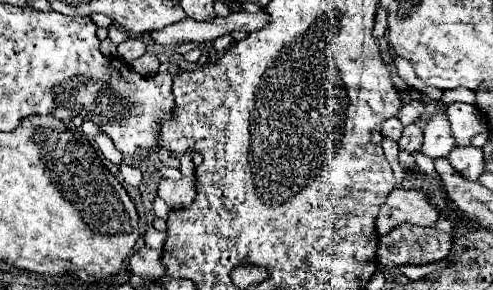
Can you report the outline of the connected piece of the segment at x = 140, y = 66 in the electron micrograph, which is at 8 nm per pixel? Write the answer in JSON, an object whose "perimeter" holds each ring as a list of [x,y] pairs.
{"perimeter":[[[146,53],[144,57],[138,57],[138,59],[134,59],[134,63],[130,63],[130,67],[132,67],[136,73],[144,75],[144,77],[152,77],[152,75],[158,71],[158,67],[160,67],[160,61],[158,61],[158,57],[156,57],[156,55],[152,55],[152,53]]]}

